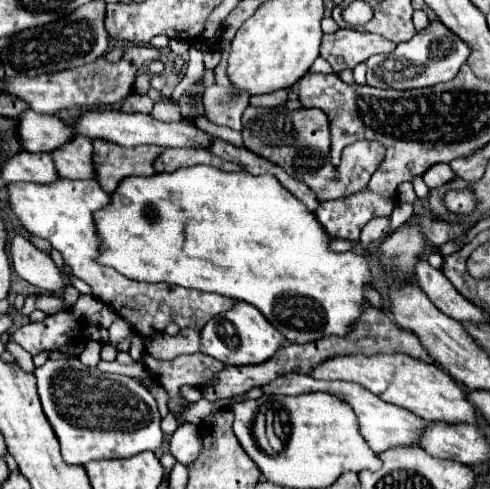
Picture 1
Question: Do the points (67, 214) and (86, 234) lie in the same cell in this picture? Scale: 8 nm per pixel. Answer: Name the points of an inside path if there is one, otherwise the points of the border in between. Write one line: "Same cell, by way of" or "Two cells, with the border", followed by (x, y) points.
Same cell, by way of (82, 218)

